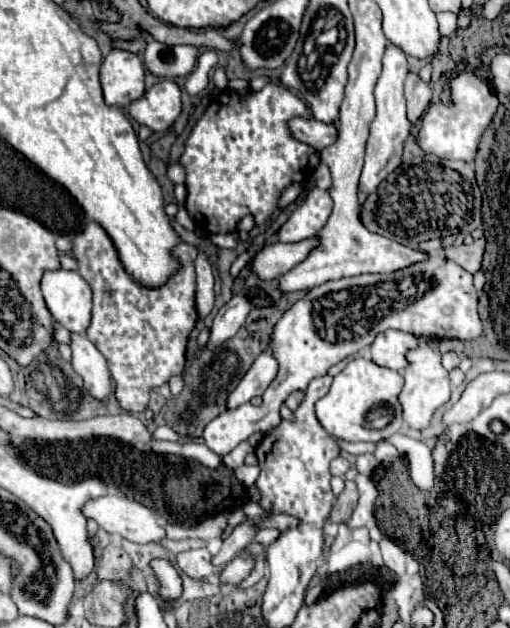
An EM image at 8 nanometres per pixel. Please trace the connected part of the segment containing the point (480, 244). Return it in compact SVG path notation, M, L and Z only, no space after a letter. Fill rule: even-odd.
M483 237L477 239L471 245L459 245L459 247L447 247L447 249L443 249L443 255L447 259L459 263L469 273L477 273L481 269L483 253L485 253L485 239Z

